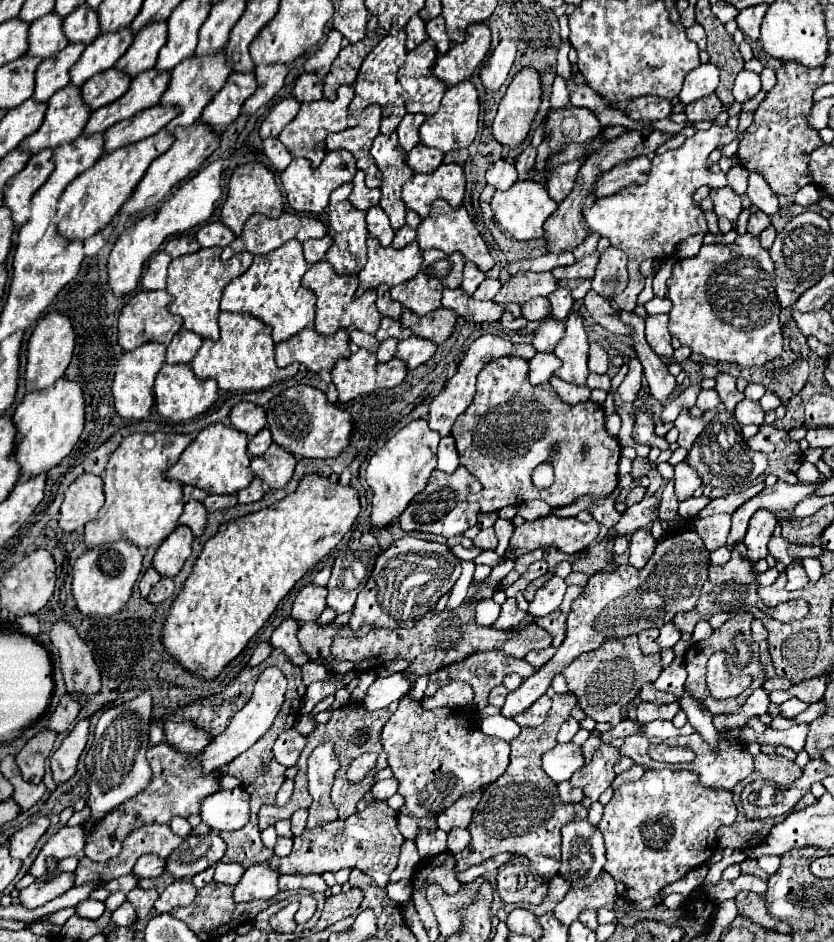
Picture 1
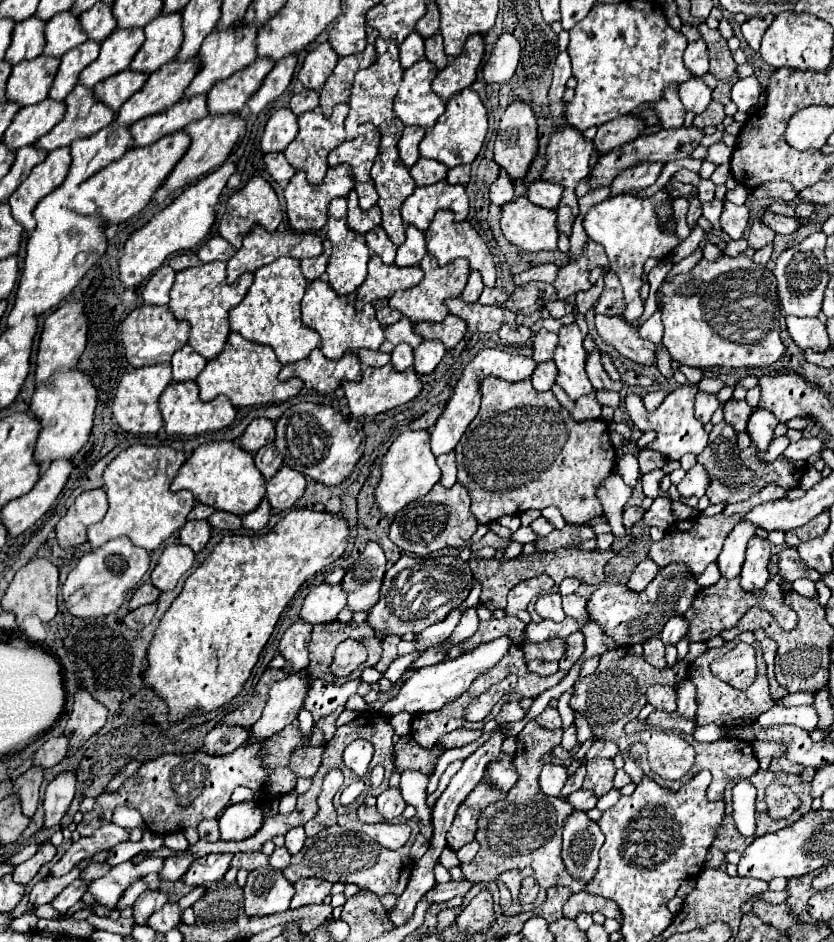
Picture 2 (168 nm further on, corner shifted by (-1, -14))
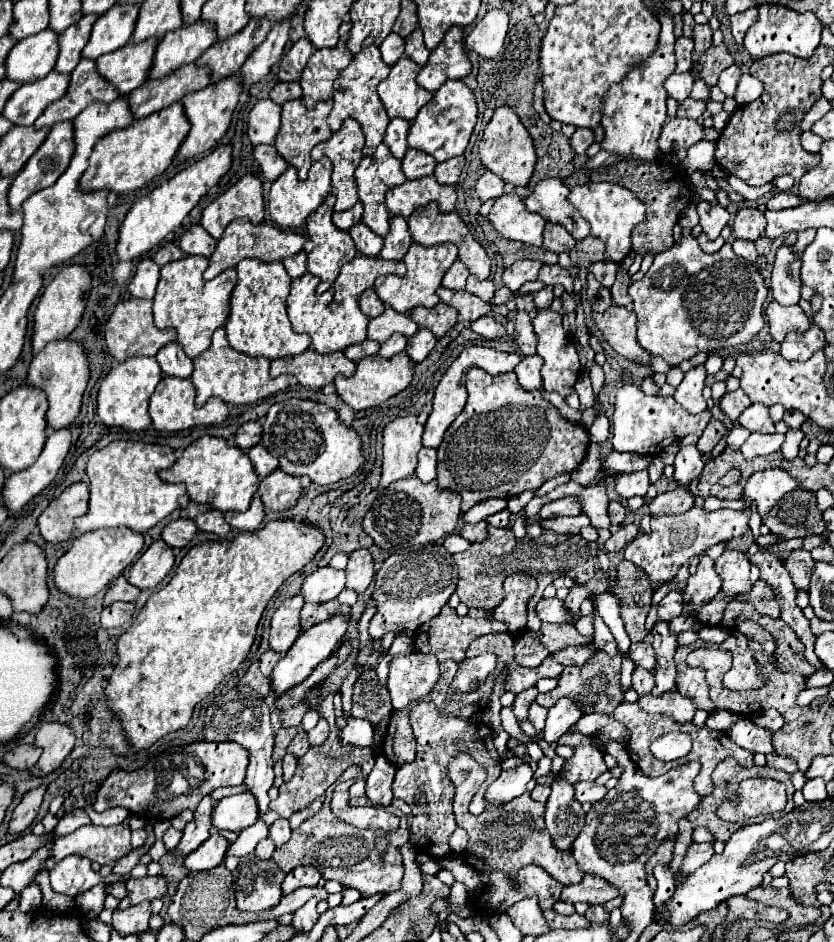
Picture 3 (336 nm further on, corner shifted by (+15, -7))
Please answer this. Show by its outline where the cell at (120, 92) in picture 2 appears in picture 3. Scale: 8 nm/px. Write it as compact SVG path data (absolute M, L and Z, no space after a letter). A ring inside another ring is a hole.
M142 41L128 45L98 57L98 71L106 77L122 95L138 89L148 81L148 69L152 67L152 57L158 41Z

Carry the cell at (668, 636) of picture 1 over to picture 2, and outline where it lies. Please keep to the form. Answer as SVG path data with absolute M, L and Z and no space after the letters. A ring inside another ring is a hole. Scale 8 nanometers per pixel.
M672 616L672 618L666 622L660 638L662 638L662 642L664 642L666 646L668 646L668 644L676 646L676 644L684 638L686 630L688 630L688 622L684 620L684 616Z

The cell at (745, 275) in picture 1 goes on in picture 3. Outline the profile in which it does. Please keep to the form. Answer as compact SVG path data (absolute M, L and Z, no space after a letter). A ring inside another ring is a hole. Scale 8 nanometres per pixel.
M686 235L686 237L682 237L682 241L680 241L680 243L672 245L668 251L664 251L664 253L656 255L656 257L654 257L652 267L648 269L648 273L646 273L640 281L632 283L632 285L630 285L630 289L628 289L628 293L630 293L630 297L632 297L634 311L636 311L636 315L638 315L638 333L636 333L638 343L640 343L648 353L652 353L652 355L660 355L668 365L674 365L674 367L676 367L676 365L680 365L682 361L686 361L686 359L690 359L690 357L694 357L694 355L696 355L696 353L700 353L700 351L710 351L710 353L714 353L714 351L718 351L718 349L722 349L722 347L738 347L738 345L744 345L744 343L748 343L752 337L756 337L756 335L758 335L758 331L764 327L762 305L764 305L766 295L768 295L766 283L764 283L762 275L758 273L756 265L754 265L754 263L748 263L748 261L744 261L744 259L740 259L740 257L732 251L732 245L730 245L730 243L726 243L718 253L708 255L708 253L704 253L704 251L700 249L700 245L698 245L698 241L696 241L696 237L694 237L694 235Z

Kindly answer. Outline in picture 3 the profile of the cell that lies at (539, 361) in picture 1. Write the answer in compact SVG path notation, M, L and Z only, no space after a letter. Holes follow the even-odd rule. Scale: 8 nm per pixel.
M530 355L522 357L522 361L516 365L514 373L518 375L518 383L526 391L542 391L542 357L540 355Z

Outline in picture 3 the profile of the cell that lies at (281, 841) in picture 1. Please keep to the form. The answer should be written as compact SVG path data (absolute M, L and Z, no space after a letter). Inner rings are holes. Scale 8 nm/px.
M266 837L266 839L262 839L262 841L256 845L256 851L254 851L254 853L256 853L260 859L270 859L272 853L274 853L274 849L276 849L276 845L272 845L272 839Z

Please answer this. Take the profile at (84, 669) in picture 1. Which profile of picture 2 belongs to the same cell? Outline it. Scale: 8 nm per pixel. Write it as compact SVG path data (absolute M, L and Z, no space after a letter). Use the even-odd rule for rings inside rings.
M78 688L74 694L74 706L64 734L72 734L68 754L74 754L90 736L94 736L106 724L106 708L86 688Z

